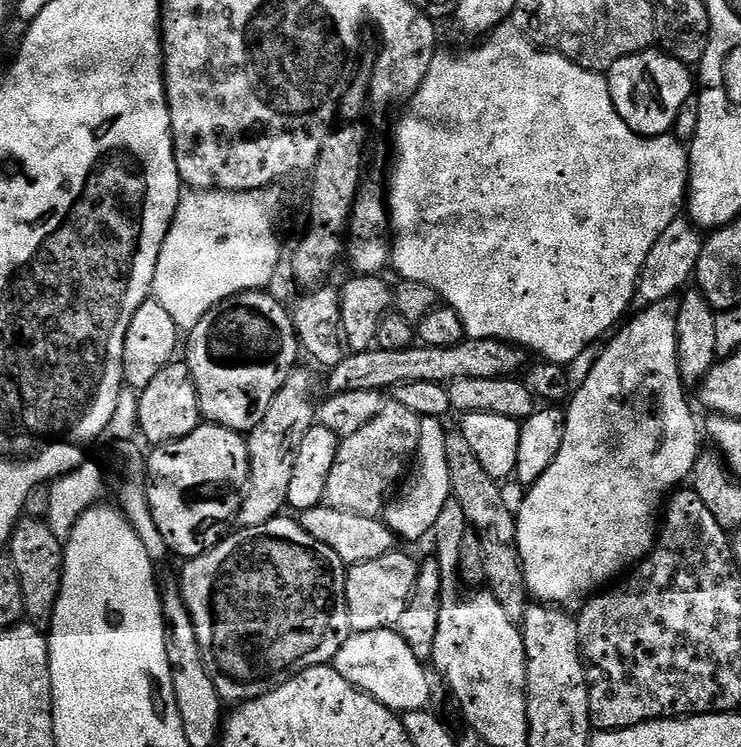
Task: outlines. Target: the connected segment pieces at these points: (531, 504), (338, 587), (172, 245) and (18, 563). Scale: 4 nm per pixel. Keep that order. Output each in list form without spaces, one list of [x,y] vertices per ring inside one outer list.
[[[673,298],[637,311],[635,313],[637,316],[634,317],[635,315],[633,315],[607,341],[609,344],[605,346],[604,353],[593,362],[592,369],[588,372],[588,377],[581,384],[579,381],[578,387],[567,401],[564,418],[564,437],[562,438],[562,446],[558,450],[558,458],[554,458],[550,470],[546,470],[546,474],[542,474],[542,478],[538,478],[538,482],[527,489],[528,497],[521,502],[520,508],[518,507],[516,512],[518,550],[520,551],[520,560],[524,564],[524,577],[528,587],[528,595],[533,601],[553,606],[572,606],[568,604],[574,603],[575,600],[580,602],[585,598],[591,597],[597,590],[603,589],[609,582],[615,581],[621,574],[627,573],[629,569],[639,564],[652,551],[656,543],[658,535],[657,516],[665,503],[666,497],[673,490],[679,489],[683,485],[680,484],[683,480],[685,483],[691,477],[694,462],[699,458],[702,451],[702,445],[700,445],[702,432],[701,429],[700,432],[696,429],[696,420],[692,417],[692,408],[688,405],[687,398],[684,397],[686,389],[678,370],[678,358],[676,357],[676,312],[679,308],[679,299]]]
[[[288,514],[275,516],[270,522],[253,528],[240,528],[231,534],[225,535],[218,546],[214,546],[206,554],[187,561],[183,565],[184,573],[180,576],[178,587],[186,606],[190,610],[190,618],[194,622],[194,630],[198,634],[198,644],[202,650],[202,658],[206,662],[206,670],[218,690],[220,699],[232,706],[239,706],[246,700],[253,700],[274,691],[278,686],[285,684],[287,680],[293,680],[298,674],[302,674],[311,668],[323,668],[331,665],[336,659],[338,650],[352,635],[348,607],[346,606],[346,578],[348,577],[346,565],[326,542],[318,542],[314,534],[306,534],[299,519],[288,517]]]
[[[272,186],[259,188],[253,192],[217,192],[215,190],[202,192],[188,190],[181,195],[180,204],[176,208],[176,213],[172,219],[172,225],[168,227],[168,233],[162,242],[162,250],[158,254],[156,273],[154,274],[151,290],[151,295],[164,307],[166,314],[170,314],[170,318],[174,318],[177,328],[190,330],[194,326],[198,326],[198,322],[202,322],[202,318],[206,313],[214,310],[214,306],[218,306],[223,300],[230,298],[234,294],[258,292],[269,287],[268,283],[275,278],[276,267],[280,264],[280,240],[276,237],[276,219],[280,216],[280,196],[275,192],[276,190]]]
[[[25,515],[8,539],[6,555],[14,562],[14,570],[18,570],[18,582],[22,582],[22,602],[27,623],[41,630],[51,628],[64,573],[64,544],[54,538],[54,530],[50,530],[47,519],[35,520]]]

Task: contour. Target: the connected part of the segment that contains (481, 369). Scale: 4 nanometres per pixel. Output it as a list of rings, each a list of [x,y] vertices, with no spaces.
[[[466,338],[458,346],[446,346],[445,348],[413,346],[402,350],[382,350],[374,346],[365,352],[345,354],[342,362],[338,362],[338,366],[334,366],[327,373],[327,391],[334,393],[370,390],[383,393],[385,390],[391,390],[406,382],[434,382],[447,386],[462,378],[515,377],[525,367],[524,356],[526,357],[525,349],[519,344],[507,344],[505,340],[469,340]]]

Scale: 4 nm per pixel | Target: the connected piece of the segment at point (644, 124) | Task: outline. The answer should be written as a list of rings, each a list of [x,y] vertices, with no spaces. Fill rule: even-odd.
[[[659,50],[622,58],[614,62],[606,75],[614,110],[618,110],[622,122],[626,122],[626,126],[630,126],[630,130],[640,136],[669,135],[678,118],[678,110],[682,110],[686,98],[694,95],[693,69]]]

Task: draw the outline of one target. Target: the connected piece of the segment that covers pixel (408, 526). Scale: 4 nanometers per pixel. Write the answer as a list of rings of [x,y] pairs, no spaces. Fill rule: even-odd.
[[[436,418],[421,419],[422,438],[418,438],[418,450],[414,461],[416,480],[410,481],[411,479],[409,479],[389,499],[382,513],[382,519],[387,524],[388,529],[401,541],[420,540],[423,536],[425,539],[438,522],[438,514],[442,514],[442,506],[446,506],[446,502],[452,499],[450,466],[446,466],[446,438],[448,432],[440,424],[443,423]]]

